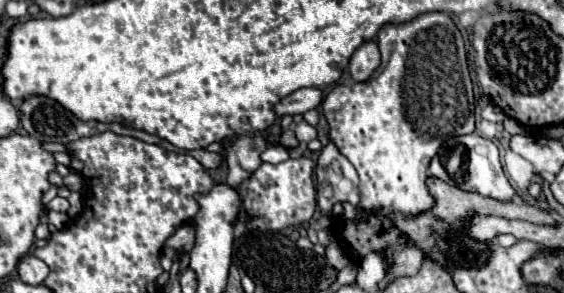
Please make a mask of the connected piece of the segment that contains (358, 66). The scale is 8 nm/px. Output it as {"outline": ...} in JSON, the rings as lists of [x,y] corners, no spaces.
{"outline":[[[369,40],[365,44],[361,44],[361,48],[357,48],[357,52],[353,52],[351,60],[349,60],[349,72],[351,78],[355,82],[363,82],[367,80],[375,68],[381,64],[381,56],[379,56],[379,46],[375,40]]]}

